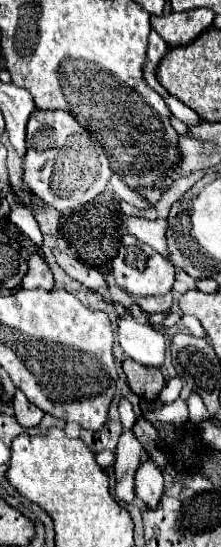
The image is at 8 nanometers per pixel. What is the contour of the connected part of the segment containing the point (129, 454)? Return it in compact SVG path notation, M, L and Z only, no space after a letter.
M125 431L119 439L117 451L115 451L115 495L117 499L129 503L135 499L133 491L133 479L135 471L141 463L143 445L137 441L137 437L131 431Z

